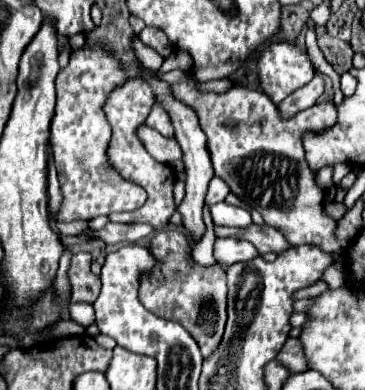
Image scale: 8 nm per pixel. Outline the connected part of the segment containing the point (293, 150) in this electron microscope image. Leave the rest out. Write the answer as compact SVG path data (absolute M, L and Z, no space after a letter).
M188 80L174 84L174 94L196 110L207 136L214 174L222 178L248 208L260 212L268 226L280 230L290 246L310 244L324 252L344 250L344 244L334 238L336 220L328 218L322 210L324 190L314 184L314 174L308 170L300 146L304 132L324 130L336 122L332 102L314 104L302 114L282 120L276 104L264 92L244 86L234 86L226 94L202 94L194 88L194 80Z

